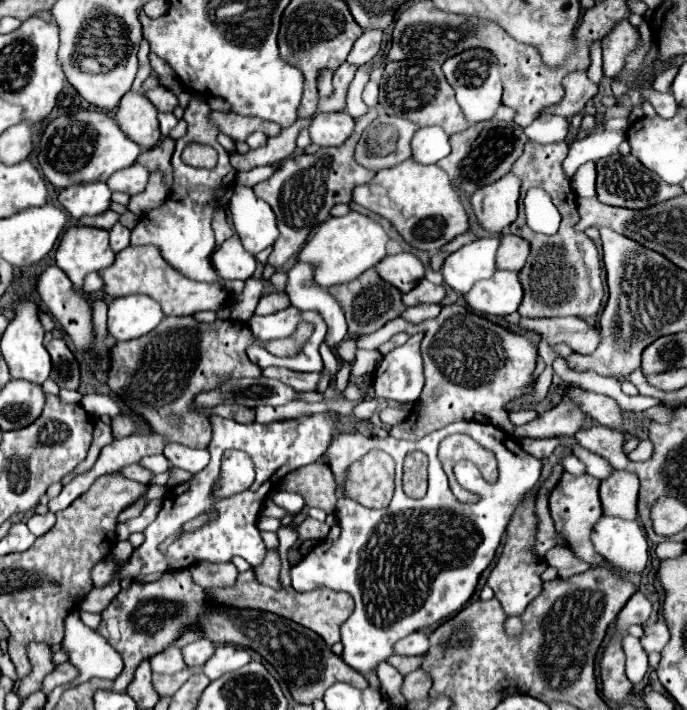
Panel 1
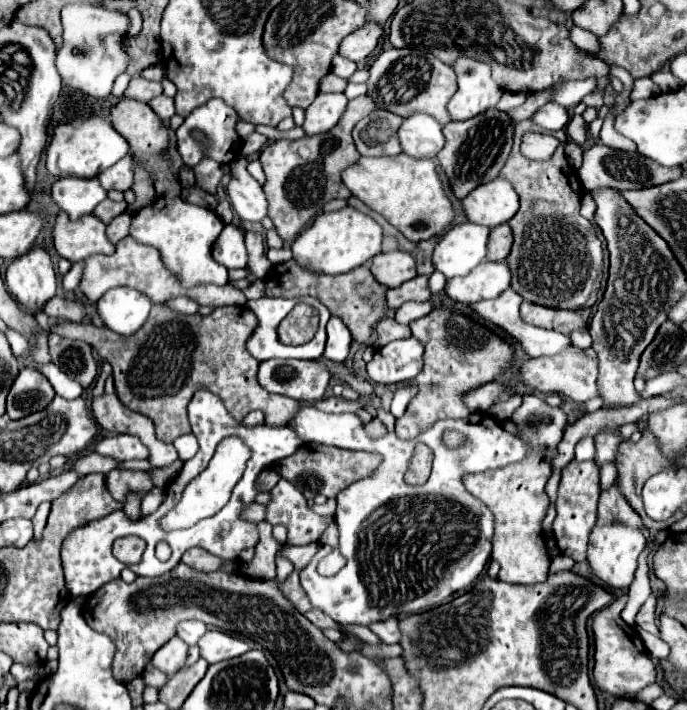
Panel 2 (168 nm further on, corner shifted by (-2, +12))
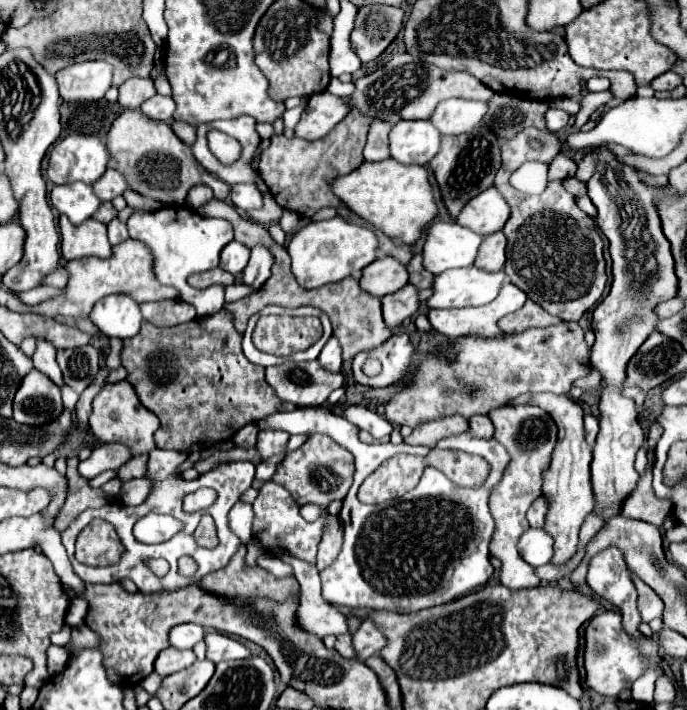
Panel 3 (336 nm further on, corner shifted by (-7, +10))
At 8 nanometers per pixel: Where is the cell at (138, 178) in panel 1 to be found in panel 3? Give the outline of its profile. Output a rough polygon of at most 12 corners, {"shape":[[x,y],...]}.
{"shape":[[111,168],[93,184],[101,202],[127,190],[125,178]]}

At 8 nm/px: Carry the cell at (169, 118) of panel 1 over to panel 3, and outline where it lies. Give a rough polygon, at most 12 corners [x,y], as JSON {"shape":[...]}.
{"shape":[[159,96],[145,100],[141,112],[153,120],[171,122],[173,98]]}

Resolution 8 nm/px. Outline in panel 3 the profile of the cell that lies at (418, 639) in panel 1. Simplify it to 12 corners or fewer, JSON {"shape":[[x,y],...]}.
{"shape":[[371,620],[353,634],[357,660],[377,654],[385,646],[383,634]]}

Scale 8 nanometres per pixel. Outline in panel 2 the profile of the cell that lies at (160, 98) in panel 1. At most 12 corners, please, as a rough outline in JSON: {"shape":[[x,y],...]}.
{"shape":[[134,76],[124,96],[150,102],[162,94],[160,82]]}

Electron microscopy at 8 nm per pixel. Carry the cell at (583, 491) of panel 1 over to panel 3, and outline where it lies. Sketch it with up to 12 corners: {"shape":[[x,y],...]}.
{"shape":[[531,394],[559,428],[543,472],[543,530],[551,564],[577,552],[593,510],[583,408],[571,396]]}

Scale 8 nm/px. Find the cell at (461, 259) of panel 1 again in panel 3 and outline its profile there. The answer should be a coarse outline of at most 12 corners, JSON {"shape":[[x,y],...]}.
{"shape":[[433,222],[423,268],[441,274],[475,262],[481,236]]}

